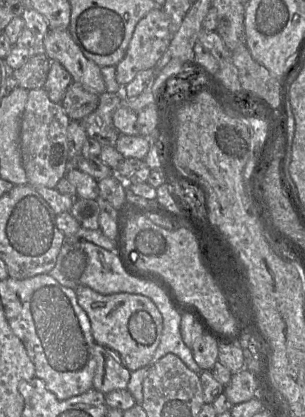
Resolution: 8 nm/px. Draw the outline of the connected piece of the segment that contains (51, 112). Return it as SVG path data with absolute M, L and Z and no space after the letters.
M44 88L28 91L28 98L21 120L20 147L23 167L28 184L56 188L57 183L66 175L66 164L69 154L68 125L71 119L59 103L52 102Z

